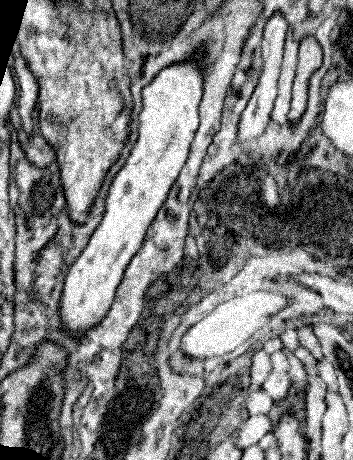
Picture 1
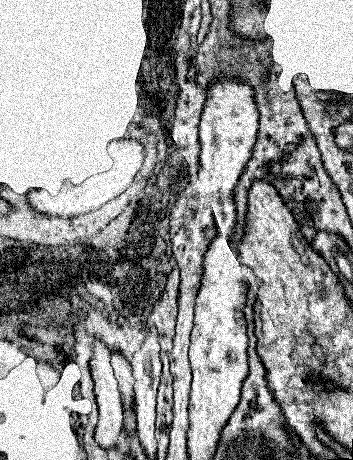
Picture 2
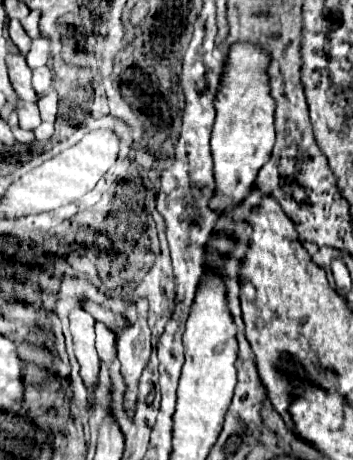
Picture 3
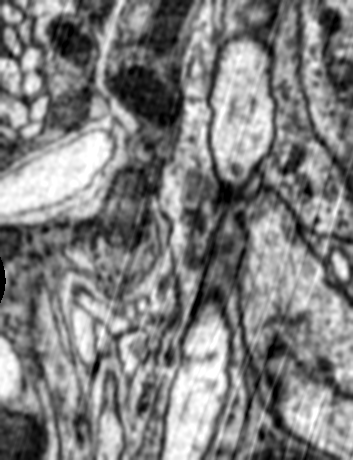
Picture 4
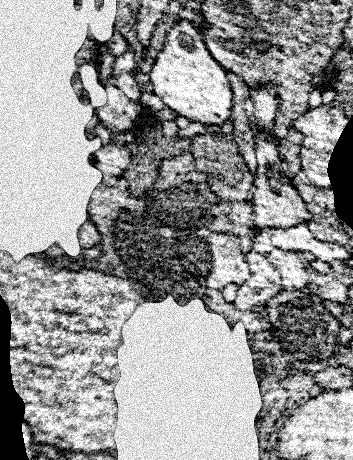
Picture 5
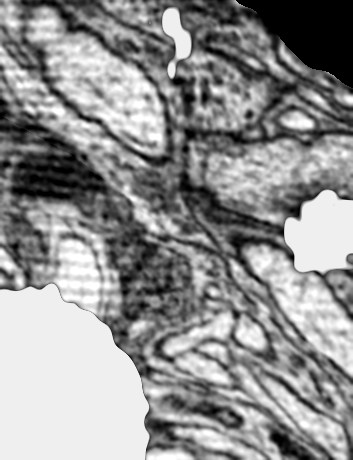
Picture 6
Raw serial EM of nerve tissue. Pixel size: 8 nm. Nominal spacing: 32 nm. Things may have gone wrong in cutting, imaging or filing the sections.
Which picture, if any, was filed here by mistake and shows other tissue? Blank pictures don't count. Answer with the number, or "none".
5

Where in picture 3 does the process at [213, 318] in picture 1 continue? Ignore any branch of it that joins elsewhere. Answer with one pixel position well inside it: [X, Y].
[57, 183]

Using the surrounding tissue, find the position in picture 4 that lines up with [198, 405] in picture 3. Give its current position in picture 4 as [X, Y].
[191, 408]

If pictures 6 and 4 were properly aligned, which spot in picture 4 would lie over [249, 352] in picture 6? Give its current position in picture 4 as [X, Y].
[119, 354]

